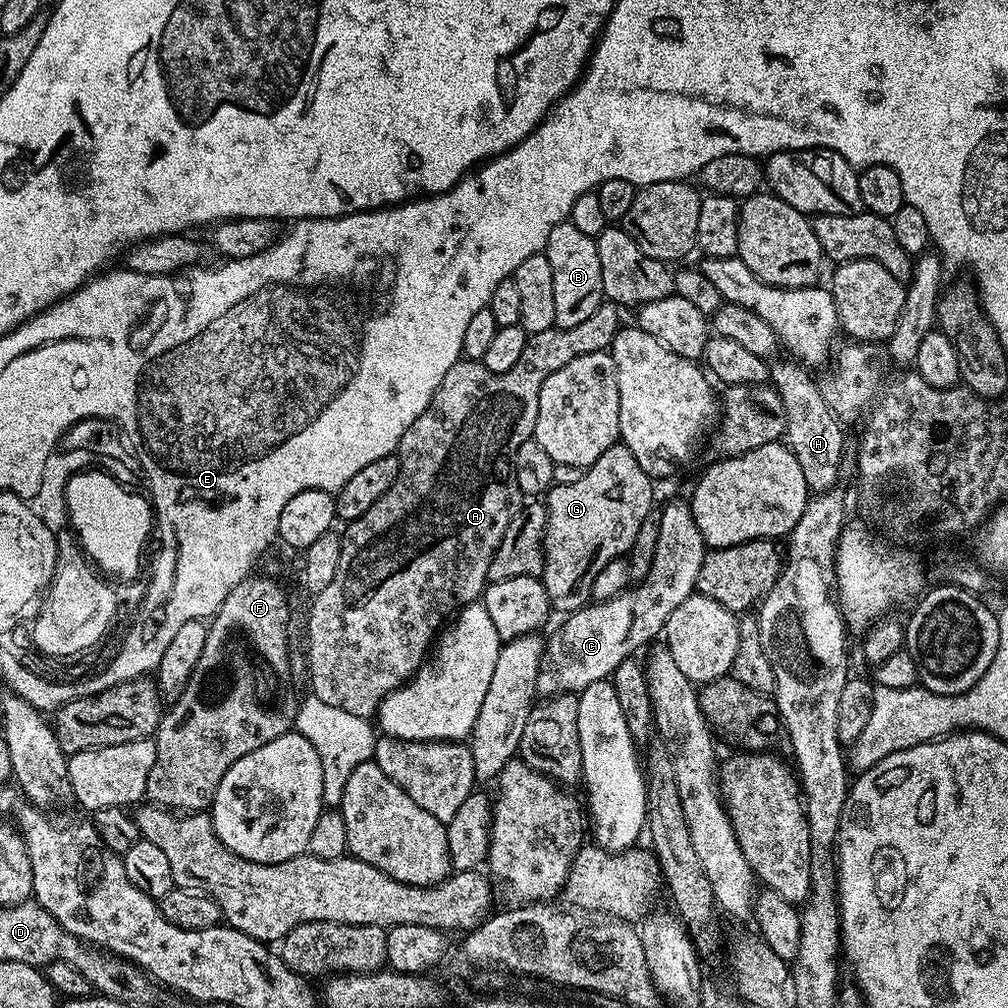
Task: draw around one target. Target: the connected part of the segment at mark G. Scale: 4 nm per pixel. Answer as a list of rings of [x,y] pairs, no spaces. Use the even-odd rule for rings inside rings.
[[[617,442],[598,458],[578,478],[578,482],[570,485],[553,483],[546,493],[546,530],[544,531],[544,589],[548,595],[548,603],[560,614],[571,614],[585,607],[592,600],[594,577],[602,574],[606,562],[621,559],[632,548],[634,537],[638,534],[638,526],[649,519],[652,508],[653,477],[638,466],[638,458],[630,454],[623,442]]]

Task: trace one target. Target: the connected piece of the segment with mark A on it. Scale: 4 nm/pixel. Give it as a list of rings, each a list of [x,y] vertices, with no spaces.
[[[605,302],[598,306],[594,314],[590,314],[590,318],[586,318],[586,322],[581,322],[578,326],[569,328],[553,326],[541,332],[531,333],[526,350],[522,350],[522,358],[518,358],[518,362],[514,362],[514,366],[510,366],[510,370],[505,372],[491,372],[486,370],[481,361],[467,358],[462,358],[454,366],[450,366],[446,378],[442,378],[426,410],[422,410],[422,414],[400,440],[398,482],[394,482],[394,486],[390,486],[390,490],[386,490],[386,494],[382,494],[382,498],[378,498],[378,502],[374,502],[374,506],[370,506],[366,514],[362,514],[362,518],[347,521],[345,528],[348,529],[343,529],[340,537],[342,558],[338,558],[338,570],[330,581],[330,586],[326,586],[322,594],[311,597],[312,609],[308,612],[308,676],[312,679],[311,695],[317,696],[329,706],[346,710],[349,714],[365,718],[375,717],[380,703],[395,688],[401,688],[416,675],[420,665],[429,655],[445,621],[464,605],[477,603],[483,597],[484,589],[489,583],[490,562],[506,534],[506,526],[510,526],[510,522],[515,518],[517,507],[522,500],[520,488],[516,485],[512,474],[512,456],[522,442],[533,439],[532,431],[538,418],[538,394],[542,390],[542,382],[546,382],[546,378],[550,378],[554,370],[562,370],[562,366],[566,366],[566,362],[570,362],[575,356],[611,349],[616,333],[622,327],[620,312],[621,309],[617,305]]]

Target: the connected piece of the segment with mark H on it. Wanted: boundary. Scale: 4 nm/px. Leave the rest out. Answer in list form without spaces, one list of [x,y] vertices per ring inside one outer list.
[[[777,359],[770,368],[770,384],[782,398],[786,414],[784,436],[794,458],[798,458],[798,467],[806,478],[809,493],[831,492],[837,487],[836,479],[840,476],[840,463],[844,460],[844,432],[841,421],[826,406],[822,398],[819,383],[807,373],[805,367],[791,359]]]

